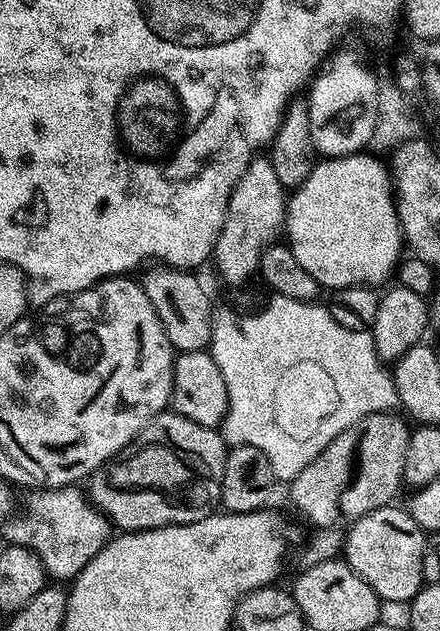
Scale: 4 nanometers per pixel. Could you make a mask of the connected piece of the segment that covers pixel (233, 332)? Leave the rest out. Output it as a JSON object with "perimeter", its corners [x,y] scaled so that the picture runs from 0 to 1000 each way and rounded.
{"perimeter":[[[616,466],[611,472],[614,482],[598,493],[582,494],[580,499],[548,499],[541,493],[498,491],[486,501],[473,555],[491,572],[491,578],[500,578],[500,591],[509,591],[509,610],[518,610],[518,655],[500,678],[505,694],[523,708],[573,705],[582,712],[591,712],[591,718],[600,718],[600,724],[609,724],[609,732],[618,735],[625,761],[657,762],[677,754],[764,691],[782,686],[782,680],[809,674],[809,667],[850,655],[893,653],[907,643],[907,637],[893,593],[882,586],[880,577],[870,575],[868,567],[861,566],[841,525],[782,521],[782,515],[766,512],[739,485],[720,487],[723,480],[714,477],[664,475],[661,471],[632,466]]]}

